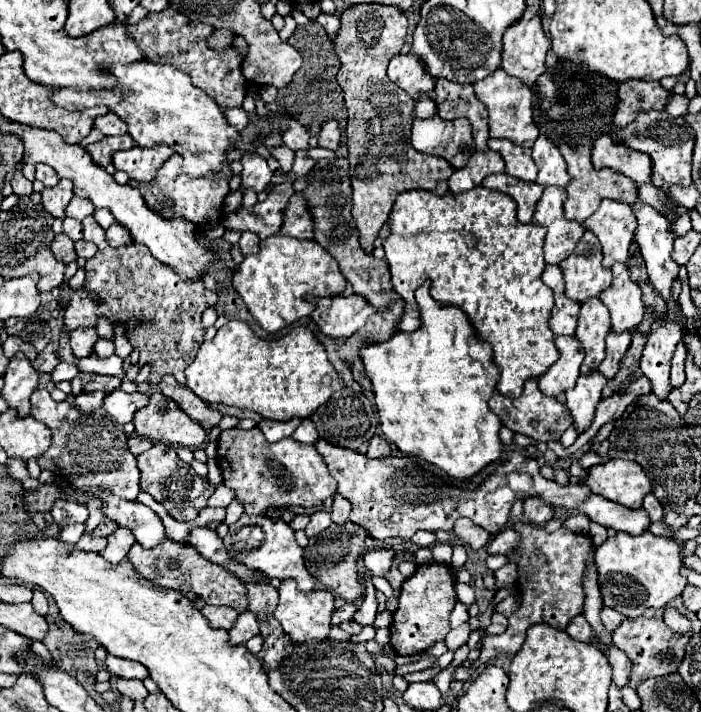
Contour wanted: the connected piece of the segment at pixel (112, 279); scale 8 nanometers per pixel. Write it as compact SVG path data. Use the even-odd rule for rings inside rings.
M92 216L82 220L82 230L84 230L84 240L94 242L98 246L98 252L94 254L94 258L90 258L86 262L84 286L72 294L72 300L66 306L64 326L68 330L76 330L80 326L96 326L94 318L106 318L112 322L112 326L120 324L126 330L126 338L130 340L130 344L140 352L138 366L140 368L144 364L152 366L150 378L148 378L152 388L158 386L158 382L162 380L164 374L172 374L182 386L186 386L184 370L196 358L196 352L198 352L200 344L204 342L204 334L206 334L206 330L202 326L202 312L206 308L214 306L218 296L215 292L206 289L201 279L197 280L196 284L186 284L184 280L180 280L180 276L174 272L173 268L156 260L144 244L132 242L128 246L112 248L106 242L105 230L98 225ZM90 292L98 296L96 302L94 302L94 298L90 298Z

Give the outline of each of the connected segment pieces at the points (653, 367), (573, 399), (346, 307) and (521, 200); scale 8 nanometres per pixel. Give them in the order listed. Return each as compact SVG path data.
M668 314L662 316L662 322L652 326L648 342L644 346L644 354L640 360L642 374L650 380L652 392L664 400L668 390L672 390L668 382L668 362L672 360L676 344L682 340L682 328L668 320Z
M590 374L588 378L578 378L576 386L566 390L566 406L574 418L574 428L578 434L588 430L594 420L596 404L602 400L602 390L606 386L606 378L602 374Z
M334 296L332 304L318 306L312 312L312 320L318 324L318 328L330 336L330 338L348 338L356 330L360 330L370 314L382 312L380 308L374 308L364 296Z
M504 172L502 174L490 174L482 186L510 196L518 206L518 220L524 224L532 220L536 204L544 192L544 186L534 184L534 182L520 182L518 178L508 178Z

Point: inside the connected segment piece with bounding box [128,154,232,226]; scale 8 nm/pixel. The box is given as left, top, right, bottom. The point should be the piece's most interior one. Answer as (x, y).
(199, 200)

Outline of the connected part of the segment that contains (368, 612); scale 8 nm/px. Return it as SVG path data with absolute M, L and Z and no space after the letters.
M364 570L364 576L362 576L362 582L364 582L364 596L362 596L362 602L354 614L354 620L362 626L366 624L374 624L374 618L376 618L376 588L372 584L372 574L370 570Z

